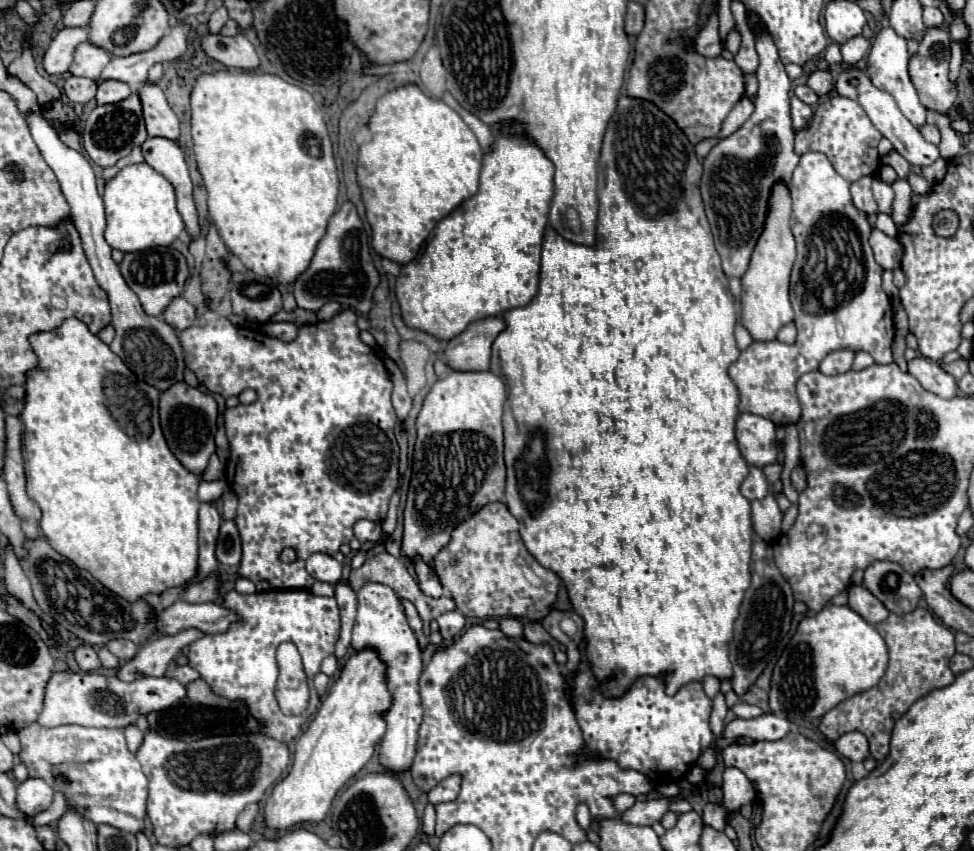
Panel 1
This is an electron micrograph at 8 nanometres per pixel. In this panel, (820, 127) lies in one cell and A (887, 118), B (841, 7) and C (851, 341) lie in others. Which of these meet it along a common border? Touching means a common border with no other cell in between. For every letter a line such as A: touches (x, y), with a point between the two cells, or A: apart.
A: touches (863, 110)
B: apart
C: touches (829, 162)

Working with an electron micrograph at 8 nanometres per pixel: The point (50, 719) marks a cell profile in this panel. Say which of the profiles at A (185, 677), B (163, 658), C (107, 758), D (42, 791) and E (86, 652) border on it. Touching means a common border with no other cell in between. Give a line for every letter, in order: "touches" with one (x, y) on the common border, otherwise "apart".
A: touches (175, 680)
B: touches (137, 677)
C: touches (78, 724)
D: apart
E: touches (91, 671)

